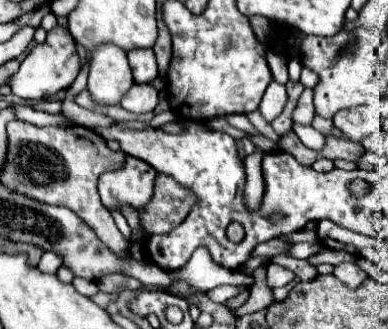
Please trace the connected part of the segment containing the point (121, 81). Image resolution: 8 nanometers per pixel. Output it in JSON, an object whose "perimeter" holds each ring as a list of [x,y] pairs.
{"perimeter":[[[99,45],[91,55],[87,91],[95,103],[117,105],[133,87],[127,55],[115,45]]]}

